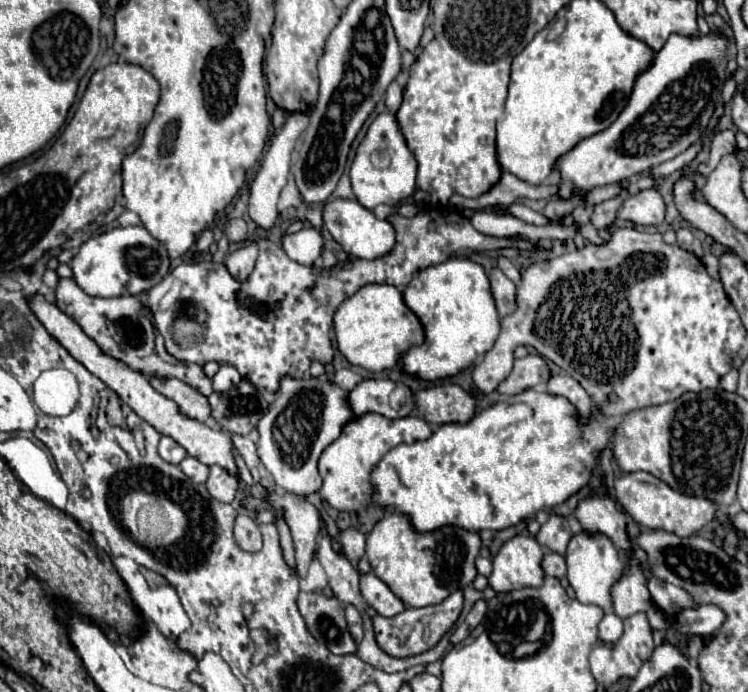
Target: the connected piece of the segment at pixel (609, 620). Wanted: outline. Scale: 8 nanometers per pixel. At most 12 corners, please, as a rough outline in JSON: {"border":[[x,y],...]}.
{"border":[[605,612],[599,640],[615,644],[623,634],[623,620]]}

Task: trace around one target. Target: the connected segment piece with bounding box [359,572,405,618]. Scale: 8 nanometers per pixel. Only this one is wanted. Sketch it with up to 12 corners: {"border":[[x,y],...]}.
{"border":[[375,572],[359,574],[363,598],[391,618],[405,604]]}

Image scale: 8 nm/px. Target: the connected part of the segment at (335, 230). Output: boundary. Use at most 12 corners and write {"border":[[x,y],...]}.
{"border":[[357,200],[323,204],[323,224],[343,250],[373,260],[395,230]]}

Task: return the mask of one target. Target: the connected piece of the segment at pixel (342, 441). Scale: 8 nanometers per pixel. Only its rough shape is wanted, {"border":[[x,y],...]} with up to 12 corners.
{"border":[[409,414],[349,420],[319,458],[333,508],[373,504],[371,472],[401,442],[431,436]]}

